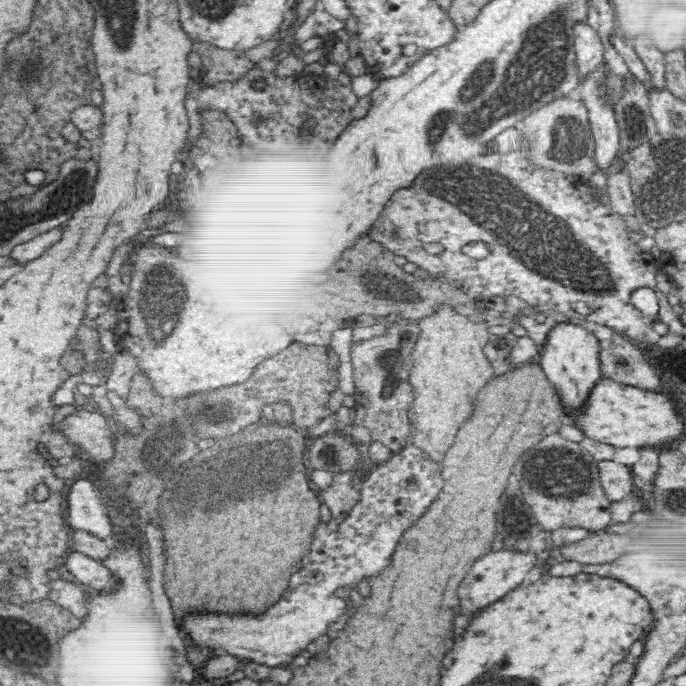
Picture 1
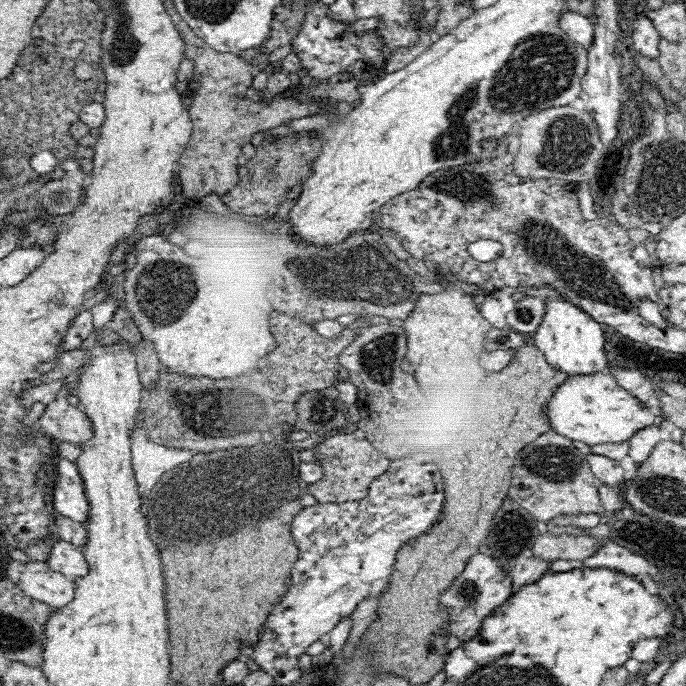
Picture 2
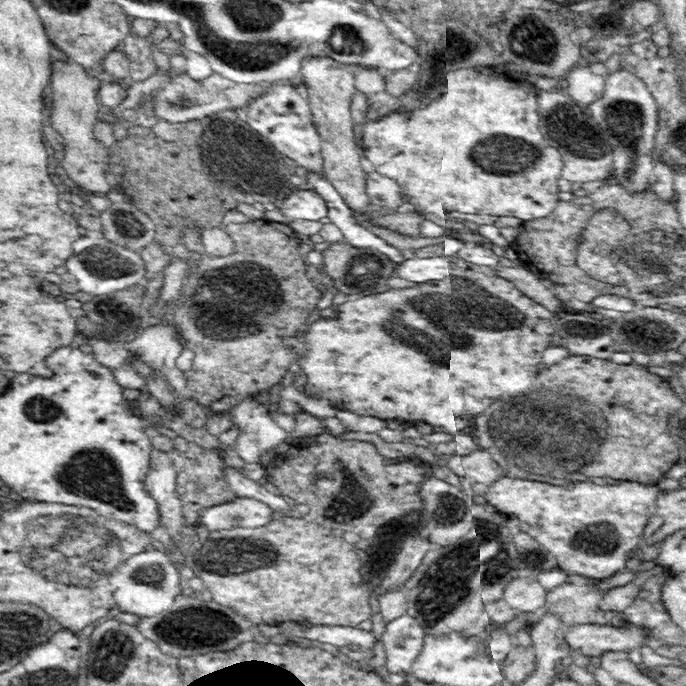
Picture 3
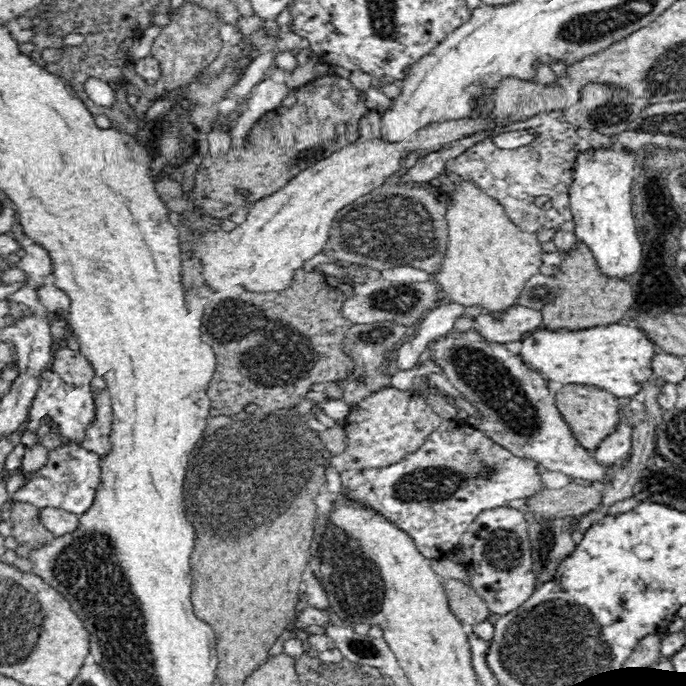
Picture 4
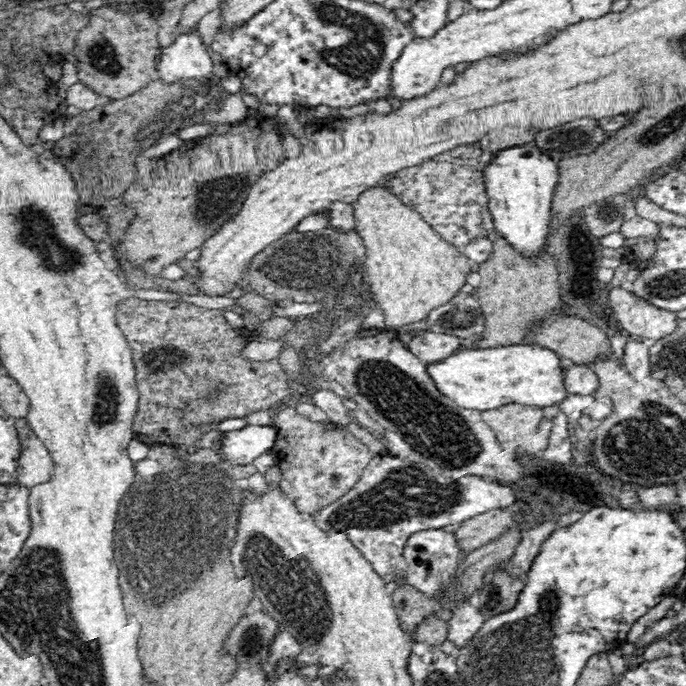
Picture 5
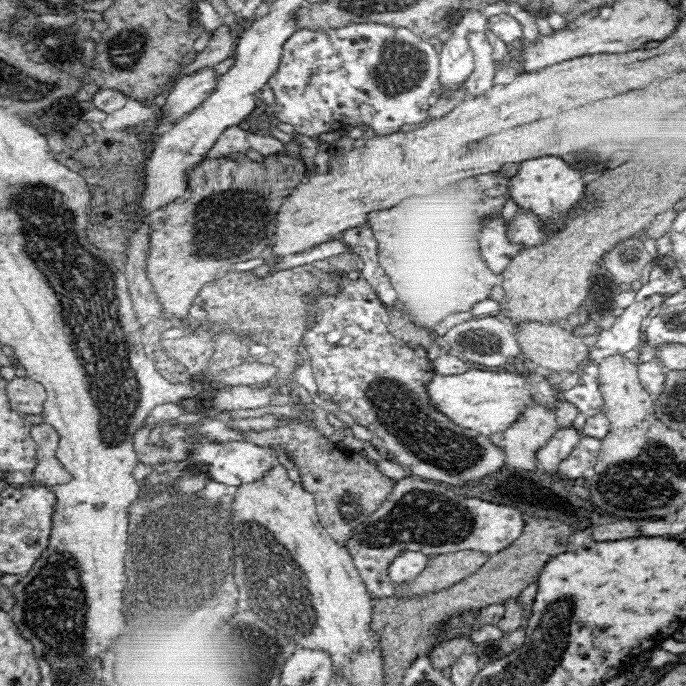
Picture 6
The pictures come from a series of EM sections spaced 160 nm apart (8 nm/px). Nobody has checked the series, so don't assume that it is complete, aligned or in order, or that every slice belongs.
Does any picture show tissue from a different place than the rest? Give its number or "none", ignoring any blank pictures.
3

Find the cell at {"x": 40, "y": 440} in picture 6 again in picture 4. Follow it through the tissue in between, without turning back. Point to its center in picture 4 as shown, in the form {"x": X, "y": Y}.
{"x": 98, "y": 441}

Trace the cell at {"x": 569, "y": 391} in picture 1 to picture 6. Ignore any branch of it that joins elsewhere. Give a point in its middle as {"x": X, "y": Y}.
{"x": 547, "y": 187}

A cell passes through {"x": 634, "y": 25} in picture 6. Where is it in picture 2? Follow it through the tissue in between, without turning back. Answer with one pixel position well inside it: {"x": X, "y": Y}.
{"x": 511, "y": 60}

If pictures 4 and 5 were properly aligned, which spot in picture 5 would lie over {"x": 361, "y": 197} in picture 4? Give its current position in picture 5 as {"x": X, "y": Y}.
{"x": 283, "y": 231}

